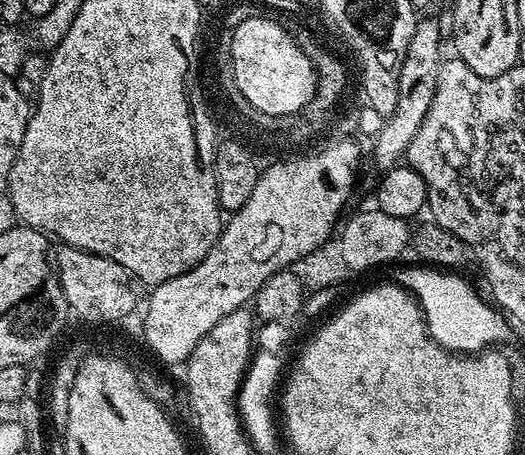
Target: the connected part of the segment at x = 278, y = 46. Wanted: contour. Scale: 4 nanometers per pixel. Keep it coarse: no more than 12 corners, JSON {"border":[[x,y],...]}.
{"border":[[282,22],[243,23],[229,60],[254,109],[310,105],[311,70]]}

